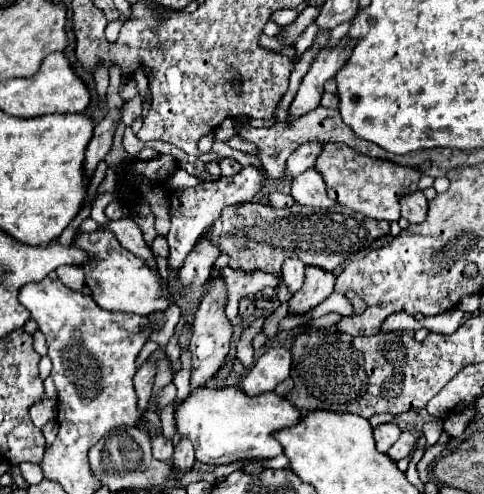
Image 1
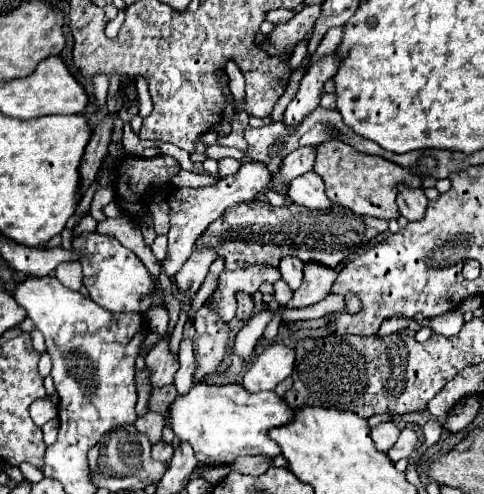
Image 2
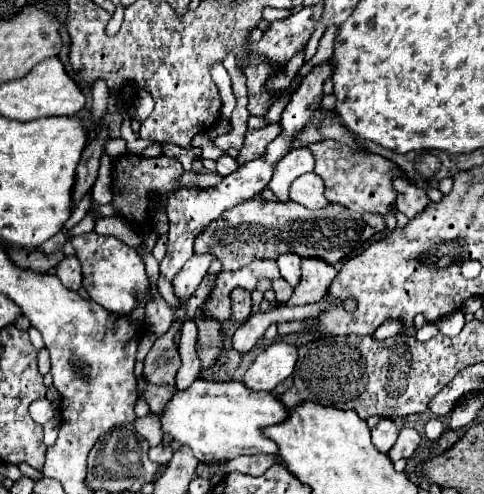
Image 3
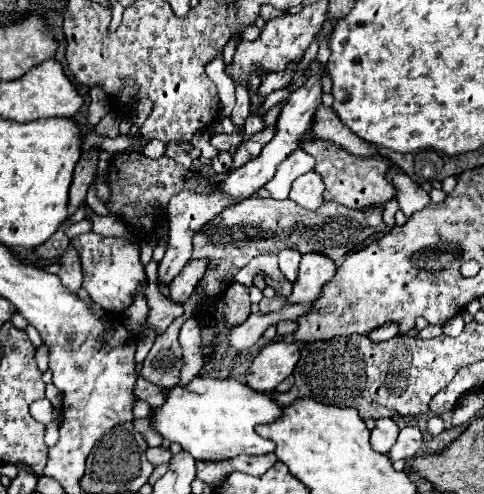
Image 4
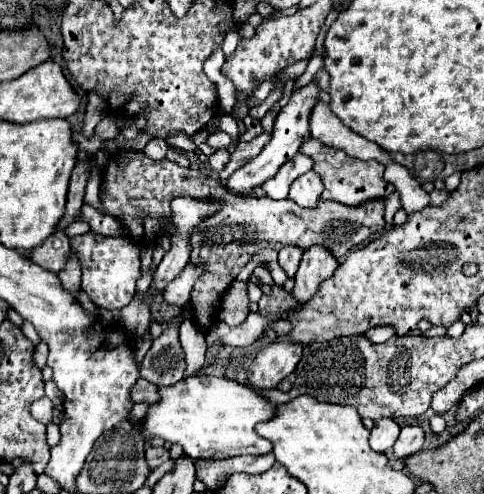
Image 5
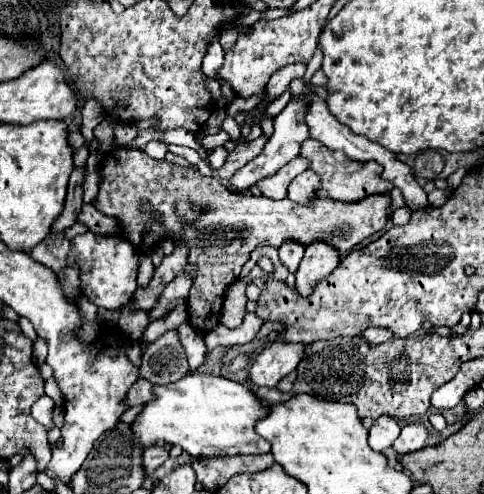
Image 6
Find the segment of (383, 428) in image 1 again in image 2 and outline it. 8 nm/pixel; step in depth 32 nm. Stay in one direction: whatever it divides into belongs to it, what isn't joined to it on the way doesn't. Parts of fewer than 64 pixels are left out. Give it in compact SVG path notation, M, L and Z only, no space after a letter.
M380 422L376 428L372 428L372 440L380 452L388 452L398 440L398 434L400 430L394 422Z

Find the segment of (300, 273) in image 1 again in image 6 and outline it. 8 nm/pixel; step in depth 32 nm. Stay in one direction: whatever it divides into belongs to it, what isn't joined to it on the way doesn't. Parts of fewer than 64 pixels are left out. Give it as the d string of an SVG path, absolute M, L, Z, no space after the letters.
M286 240L280 248L280 260L284 266L288 266L290 272L296 272L302 256L304 256L304 244L296 244L296 240Z

